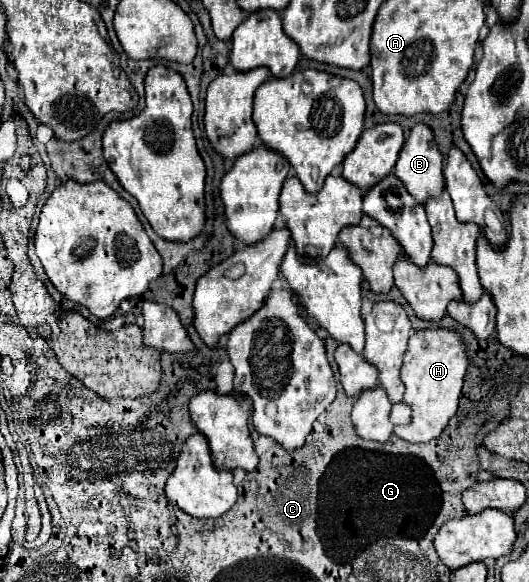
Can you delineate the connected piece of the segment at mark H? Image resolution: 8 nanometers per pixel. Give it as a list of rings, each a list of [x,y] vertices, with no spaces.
[[[421,329],[409,337],[409,349],[403,357],[401,379],[405,383],[403,401],[411,405],[413,415],[407,425],[397,425],[395,435],[409,443],[427,443],[441,435],[447,421],[457,413],[461,387],[469,369],[469,353],[463,337],[453,329]]]

